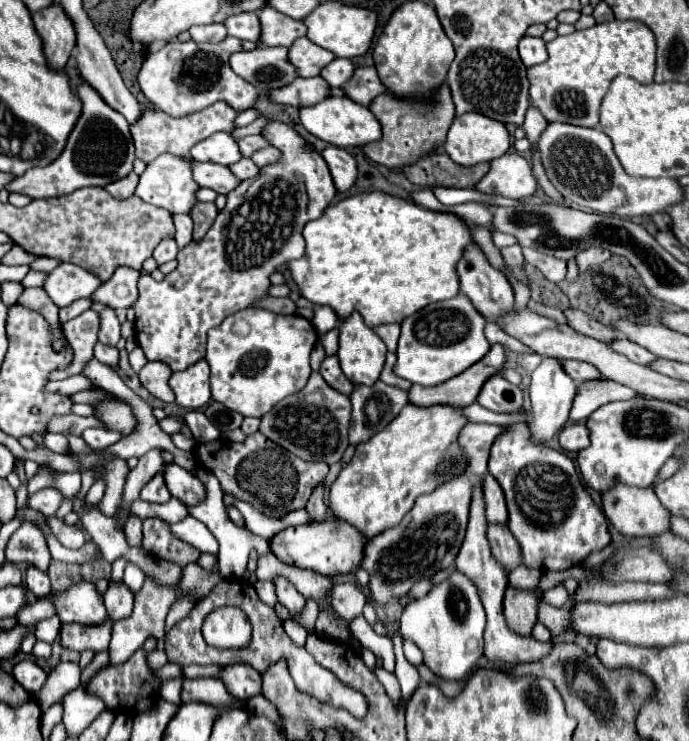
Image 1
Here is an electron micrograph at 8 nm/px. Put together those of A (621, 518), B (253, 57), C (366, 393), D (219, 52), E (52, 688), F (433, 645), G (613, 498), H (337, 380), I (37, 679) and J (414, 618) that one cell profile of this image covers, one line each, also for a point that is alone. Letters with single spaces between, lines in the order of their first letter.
A G
B
C
D
E
F J
H
I

